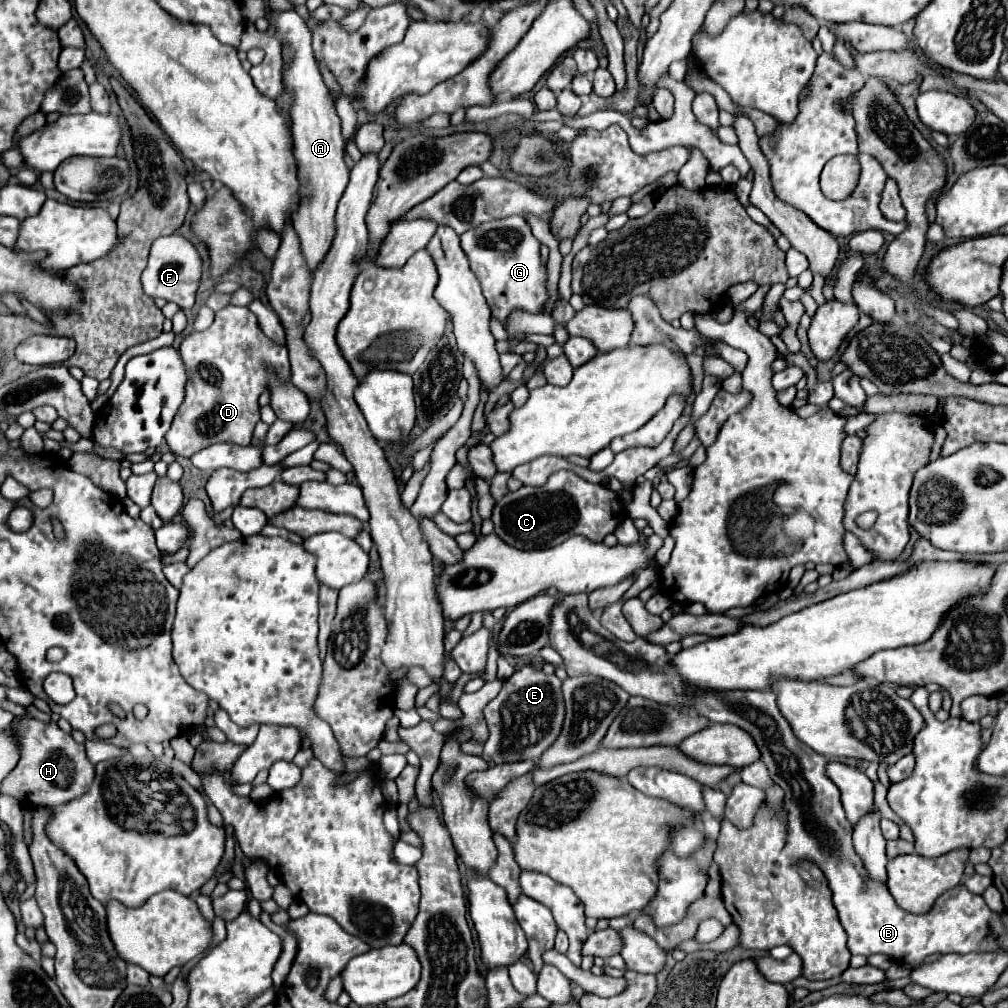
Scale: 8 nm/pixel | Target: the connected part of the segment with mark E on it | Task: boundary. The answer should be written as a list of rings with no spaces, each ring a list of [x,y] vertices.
[[[523,666],[511,678],[503,682],[501,692],[485,706],[485,720],[489,726],[489,740],[485,742],[483,756],[495,764],[517,762],[533,758],[537,762],[539,754],[555,742],[563,726],[563,694],[561,680],[553,674],[547,676],[533,666]]]

